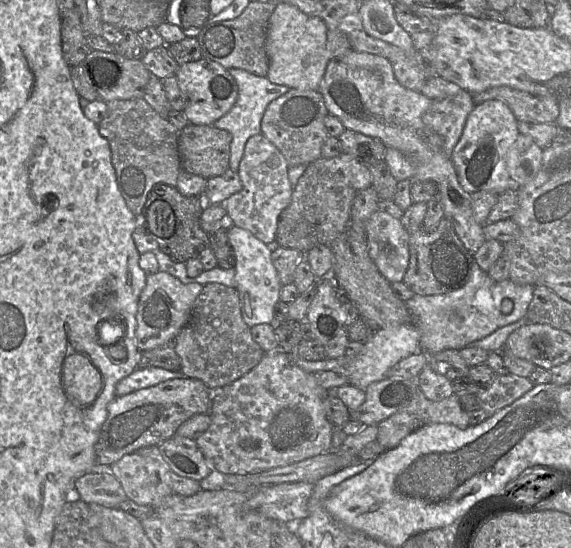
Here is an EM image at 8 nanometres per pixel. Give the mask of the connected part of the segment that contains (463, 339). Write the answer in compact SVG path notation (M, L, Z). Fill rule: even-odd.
M474 259L470 279L462 288L437 295L415 294L405 301L405 304L413 316L413 323L417 325L421 333L420 349L428 354L434 354L445 349L460 350L490 335L498 328L525 319L533 298L534 286L519 285L510 279L495 282ZM504 298L513 301L513 309L509 314L501 311Z

